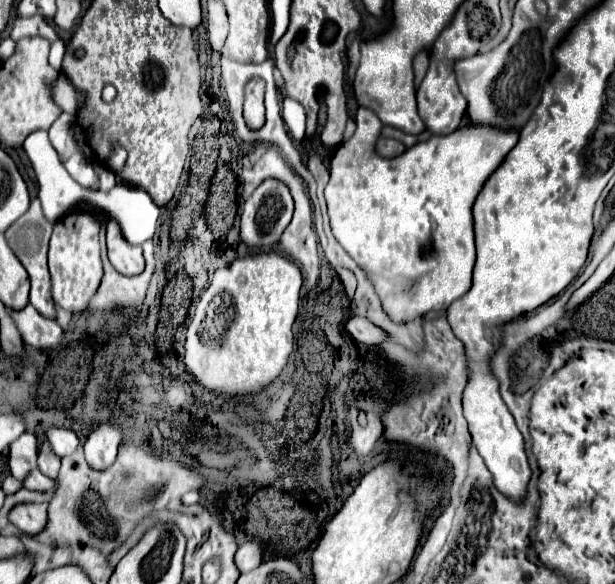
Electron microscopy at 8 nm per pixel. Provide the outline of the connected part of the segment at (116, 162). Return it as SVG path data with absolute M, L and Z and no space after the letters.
M115 146L115 150L111 152L107 164L109 168L115 172L115 174L121 174L121 170L125 168L125 162L127 162L127 150L121 148L121 146Z

